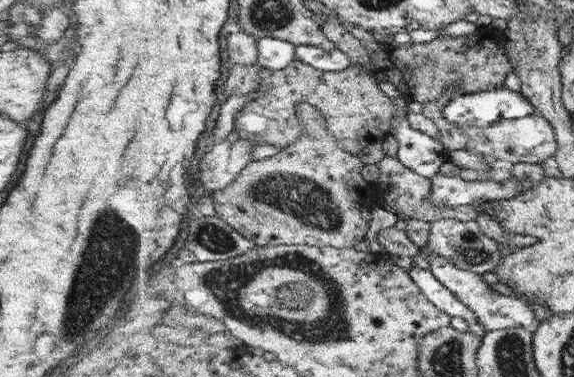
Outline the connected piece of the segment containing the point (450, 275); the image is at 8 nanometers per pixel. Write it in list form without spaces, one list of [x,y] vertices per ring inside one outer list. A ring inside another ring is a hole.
[[[433,256],[429,261],[430,271],[442,284],[459,296],[461,303],[467,304],[472,311],[480,317],[481,325],[485,325],[487,332],[502,331],[503,329],[525,329],[533,331],[537,327],[533,310],[521,298],[501,295],[494,291],[489,284],[481,278],[481,274],[471,270],[461,269],[445,256]]]

